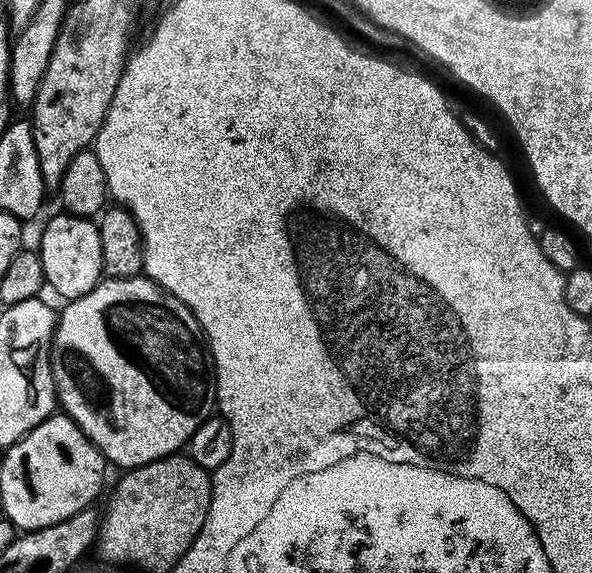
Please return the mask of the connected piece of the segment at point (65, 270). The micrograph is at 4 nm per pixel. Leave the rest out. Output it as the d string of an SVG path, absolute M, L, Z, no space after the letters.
M57 212L57 215L45 226L45 231L41 234L41 246L39 253L43 260L43 272L48 289L54 290L61 297L61 300L72 300L81 298L87 292L91 292L97 286L97 283L103 278L103 244L99 244L99 232L97 231L97 222L80 218L74 214Z

